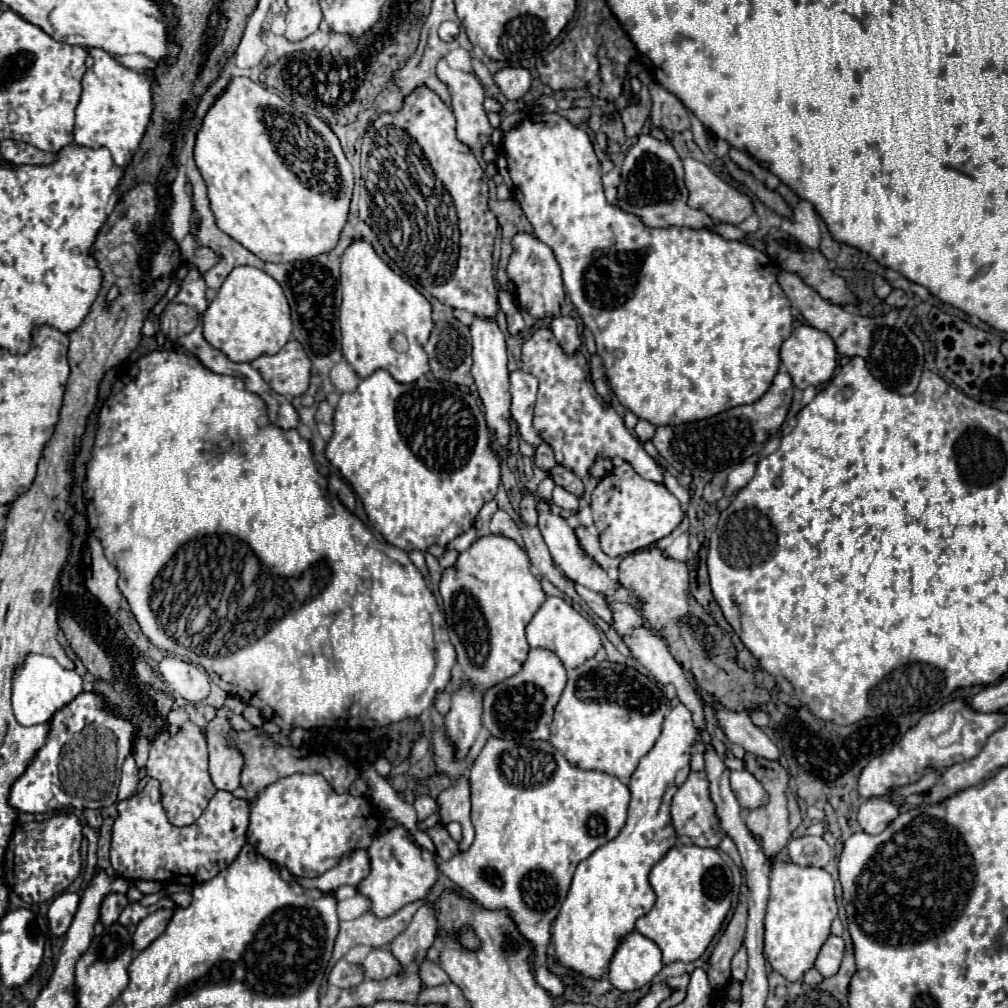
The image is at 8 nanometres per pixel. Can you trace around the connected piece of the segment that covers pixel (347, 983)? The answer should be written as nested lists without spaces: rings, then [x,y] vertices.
[[[339,959],[329,973],[329,983],[337,985],[341,989],[355,987],[355,983],[361,983],[361,981],[363,981],[361,967],[353,965],[353,963],[347,963],[345,959]]]

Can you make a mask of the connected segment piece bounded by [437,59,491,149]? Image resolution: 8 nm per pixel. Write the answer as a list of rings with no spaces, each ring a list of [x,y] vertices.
[[[445,59],[437,63],[437,77],[451,93],[453,113],[457,119],[457,139],[471,149],[483,149],[491,139],[491,125],[483,109],[483,85],[473,73],[451,69]]]

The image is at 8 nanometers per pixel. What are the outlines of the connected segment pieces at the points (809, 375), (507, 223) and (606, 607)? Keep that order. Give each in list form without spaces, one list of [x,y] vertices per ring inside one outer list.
[[[801,325],[781,345],[781,363],[783,363],[785,371],[791,375],[793,385],[797,389],[819,387],[823,383],[831,381],[831,377],[835,373],[835,367],[837,367],[837,349],[835,349],[833,339],[827,333],[815,331],[813,327],[807,327],[807,325]]]
[[[491,183],[491,193],[489,193],[489,207],[495,213],[501,229],[503,229],[503,243],[501,243],[501,259],[499,259],[499,267],[497,267],[497,283],[513,293],[513,283],[507,279],[505,275],[505,263],[511,255],[511,237],[519,231],[523,233],[531,233],[533,227],[529,223],[529,219],[525,217],[523,209],[519,207],[519,203],[515,199],[507,199],[507,201],[499,201],[495,197],[495,183]]]
[[[575,585],[575,589],[577,589],[577,593],[581,595],[581,599],[583,599],[603,621],[607,621],[609,625],[613,625],[613,609],[611,609],[611,605],[609,605],[609,601],[607,601],[605,595],[599,595],[599,593],[595,593],[595,591],[589,591],[589,589],[583,587],[583,585]]]

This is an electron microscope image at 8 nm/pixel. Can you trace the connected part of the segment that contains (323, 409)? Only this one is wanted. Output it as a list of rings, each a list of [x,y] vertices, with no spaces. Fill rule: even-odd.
[[[323,399],[319,403],[319,409],[317,409],[317,415],[315,415],[317,421],[323,421],[323,423],[331,423],[333,421],[333,407],[329,405],[327,399]]]

